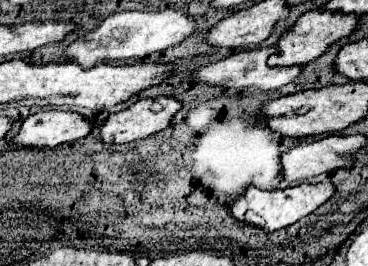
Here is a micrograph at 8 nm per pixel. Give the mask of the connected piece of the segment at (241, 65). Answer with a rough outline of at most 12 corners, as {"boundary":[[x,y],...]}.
{"boundary":[[274,47],[240,51],[192,75],[218,87],[274,91],[302,65],[268,67]]}

